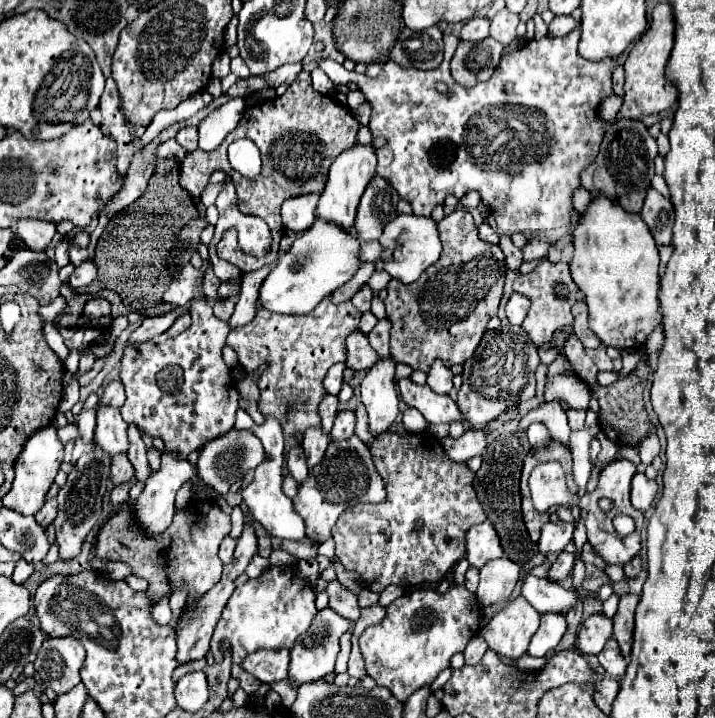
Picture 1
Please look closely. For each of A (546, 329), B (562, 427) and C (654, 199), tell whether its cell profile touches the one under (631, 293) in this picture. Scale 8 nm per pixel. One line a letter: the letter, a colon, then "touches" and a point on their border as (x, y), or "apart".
A: touches (573, 280)
B: apart
C: touches (649, 229)

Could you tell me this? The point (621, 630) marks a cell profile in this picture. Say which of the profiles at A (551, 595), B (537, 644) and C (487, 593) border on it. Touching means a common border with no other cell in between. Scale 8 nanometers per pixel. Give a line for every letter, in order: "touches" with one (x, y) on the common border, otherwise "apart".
A: apart
B: apart
C: apart

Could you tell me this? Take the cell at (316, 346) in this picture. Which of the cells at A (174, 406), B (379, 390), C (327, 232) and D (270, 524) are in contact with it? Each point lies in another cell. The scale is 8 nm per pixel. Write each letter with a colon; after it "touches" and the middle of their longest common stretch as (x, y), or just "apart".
A: touches (227, 336)
B: apart
C: touches (293, 315)
D: touches (279, 423)

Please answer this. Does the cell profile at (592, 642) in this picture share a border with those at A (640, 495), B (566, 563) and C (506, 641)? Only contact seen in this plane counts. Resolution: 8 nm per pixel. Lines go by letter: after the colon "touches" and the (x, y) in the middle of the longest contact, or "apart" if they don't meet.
A: apart
B: apart
C: apart

